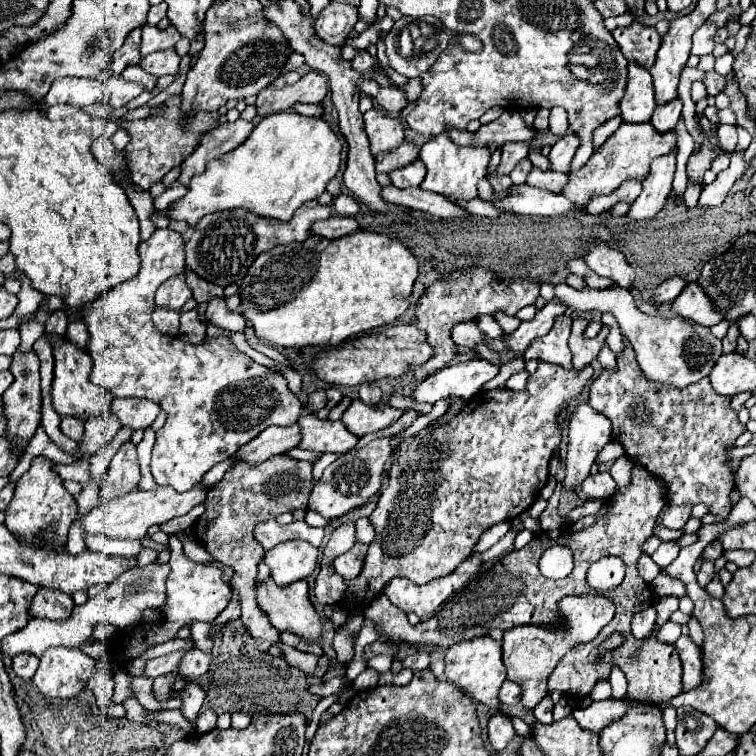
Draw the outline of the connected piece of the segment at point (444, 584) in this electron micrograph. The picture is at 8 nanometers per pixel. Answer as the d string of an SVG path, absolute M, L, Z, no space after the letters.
M472 554L450 576L442 576L424 586L418 586L418 584L410 582L408 578L392 578L386 584L384 594L388 596L388 600L394 606L404 610L406 614L414 612L416 616L420 616L420 620L426 620L426 618L434 616L436 608L452 592L466 586L468 580L480 570L480 566L482 566L482 554Z

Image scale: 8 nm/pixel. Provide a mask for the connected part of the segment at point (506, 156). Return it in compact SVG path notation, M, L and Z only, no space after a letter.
M508 142L502 146L502 160L500 160L500 166L490 174L490 176L508 176L510 170L514 170L514 166L524 160L530 152L530 144L524 144L524 142Z

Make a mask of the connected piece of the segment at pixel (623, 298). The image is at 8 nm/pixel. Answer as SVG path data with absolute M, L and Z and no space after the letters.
M554 284L554 298L558 298L564 306L578 310L578 312L598 310L602 314L604 312L612 314L616 318L616 322L620 324L624 338L632 344L638 366L642 368L644 376L650 382L670 384L674 388L686 388L688 384L694 384L694 382L706 378L710 374L714 362L722 354L720 340L716 336L712 336L706 326L690 328L688 322L680 316L672 316L672 318L648 316L636 308L632 294L618 284L612 284L610 288L602 288L602 290L594 290L594 288L576 290L568 284Z

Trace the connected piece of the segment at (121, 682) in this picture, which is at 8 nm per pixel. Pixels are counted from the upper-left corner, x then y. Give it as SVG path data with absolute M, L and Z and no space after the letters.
M115 672L113 679L115 681L115 687L111 702L123 705L125 700L135 696L131 687L130 677L125 672Z

